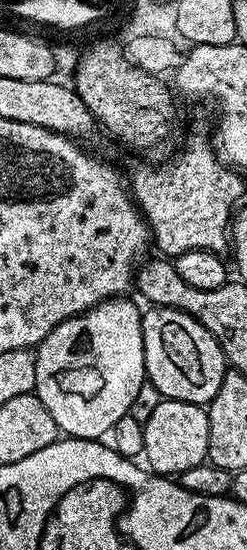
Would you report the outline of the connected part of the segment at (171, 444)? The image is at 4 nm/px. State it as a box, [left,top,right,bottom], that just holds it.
[143,398,209,478]

